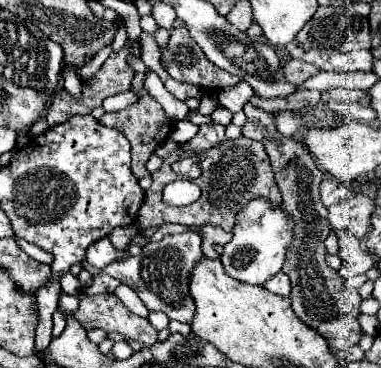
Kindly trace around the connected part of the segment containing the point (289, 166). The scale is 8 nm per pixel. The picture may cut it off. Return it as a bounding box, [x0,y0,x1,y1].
[242,102,360,350]

